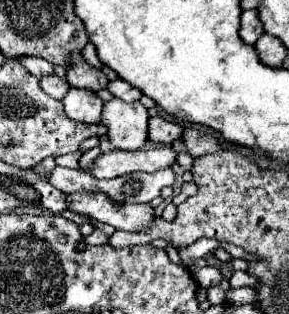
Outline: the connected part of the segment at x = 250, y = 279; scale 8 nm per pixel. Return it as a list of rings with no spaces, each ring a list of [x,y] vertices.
[[[236,272],[236,274],[232,276],[232,280],[230,280],[230,286],[232,286],[232,288],[242,288],[242,286],[252,286],[252,288],[256,288],[258,284],[260,284],[260,280],[258,280],[256,276],[248,274],[248,272]]]

